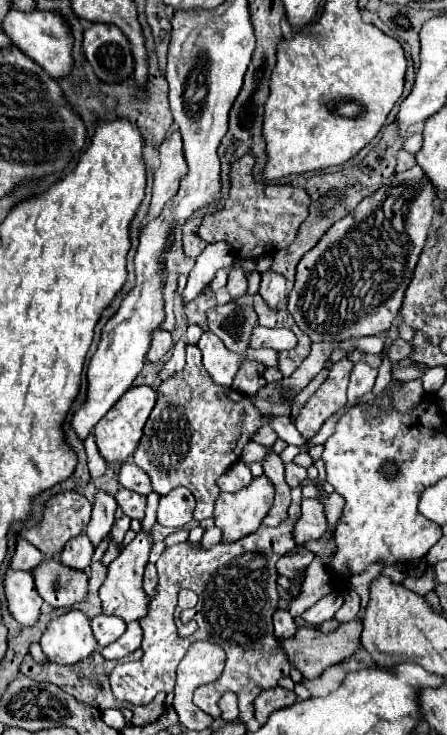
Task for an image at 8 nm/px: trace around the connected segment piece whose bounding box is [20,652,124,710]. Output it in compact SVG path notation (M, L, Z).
M94 652L88 660L84 660L84 664L76 664L76 668L64 668L60 664L52 664L52 662L46 662L46 664L36 664L32 662L30 654L24 658L22 666L20 666L20 674L26 674L26 676L32 676L36 680L46 680L46 682L52 682L56 686L60 686L62 690L66 690L68 694L76 696L76 700L84 702L84 704L90 704L94 708L124 708L118 700L114 700L114 696L111 692L108 682L108 672L112 670L114 662L104 662L104 658Z

